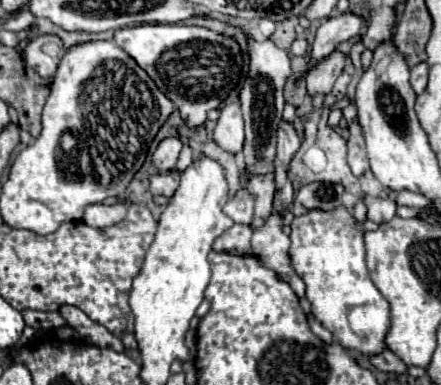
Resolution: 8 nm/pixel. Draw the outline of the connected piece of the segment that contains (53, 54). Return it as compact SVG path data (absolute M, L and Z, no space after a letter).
M44 34L28 44L28 48L24 50L24 60L42 78L52 78L64 52L66 48L62 46L62 40L58 36Z

